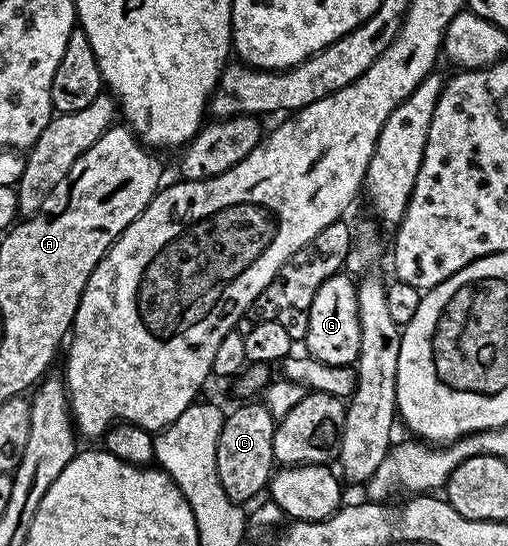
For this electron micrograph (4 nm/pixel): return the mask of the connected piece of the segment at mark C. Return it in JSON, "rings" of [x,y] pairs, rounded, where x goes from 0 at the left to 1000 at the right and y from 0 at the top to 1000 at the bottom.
{"rings":[[[478,734],[465,753],[445,755],[425,808],[427,868],[443,903],[463,921],[486,925],[500,907],[520,905],[543,861],[537,793],[545,767],[516,734]]]}

